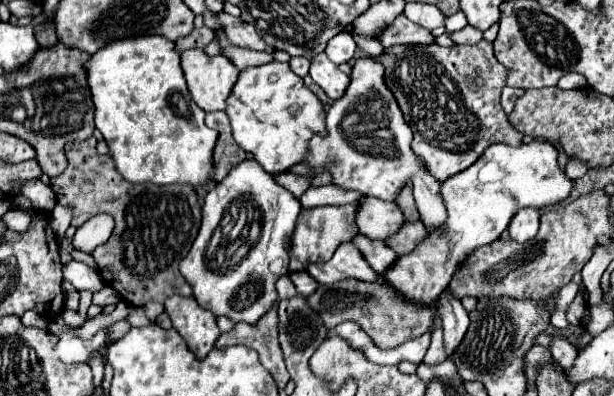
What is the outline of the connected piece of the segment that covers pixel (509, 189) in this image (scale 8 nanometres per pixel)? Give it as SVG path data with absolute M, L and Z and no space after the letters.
M531 141L519 147L505 143L489 145L469 169L453 175L441 185L445 207L449 211L445 231L431 231L413 253L399 257L385 273L387 283L403 295L403 301L431 307L451 281L457 265L473 249L499 239L519 209L555 205L569 197L571 187L573 183L559 169L555 147L547 141Z

